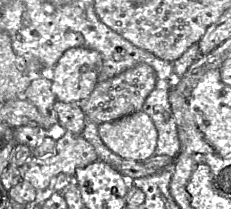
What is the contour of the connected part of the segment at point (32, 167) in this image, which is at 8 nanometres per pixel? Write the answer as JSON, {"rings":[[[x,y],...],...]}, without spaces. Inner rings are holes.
{"rings":[[[59,133],[52,155],[32,158],[21,168],[21,178],[38,193],[52,191],[53,181],[58,175],[74,176],[78,169],[96,162],[98,156],[92,145],[82,134]]]}

